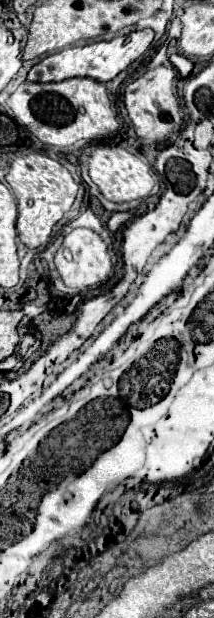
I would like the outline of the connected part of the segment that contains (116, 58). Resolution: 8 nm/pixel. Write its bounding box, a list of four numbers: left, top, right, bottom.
[27,29,153,83]

